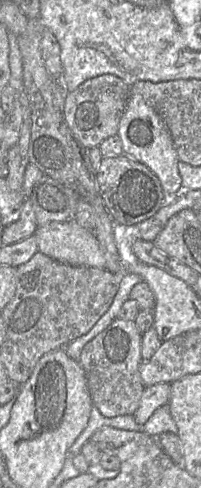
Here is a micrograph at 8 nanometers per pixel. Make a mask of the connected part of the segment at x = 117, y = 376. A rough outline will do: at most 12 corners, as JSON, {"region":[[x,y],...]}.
{"region":[[116,318],[82,349],[92,402],[134,415],[142,333]]}

